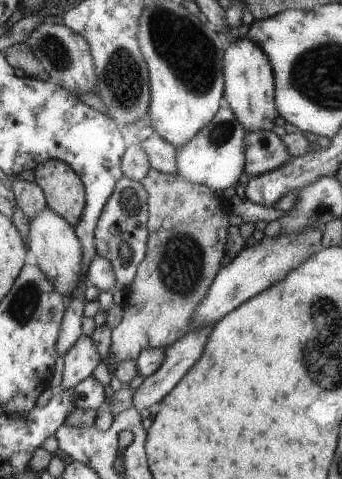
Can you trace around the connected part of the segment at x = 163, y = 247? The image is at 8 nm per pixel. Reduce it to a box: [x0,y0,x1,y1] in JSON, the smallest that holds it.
[102,167,232,375]

